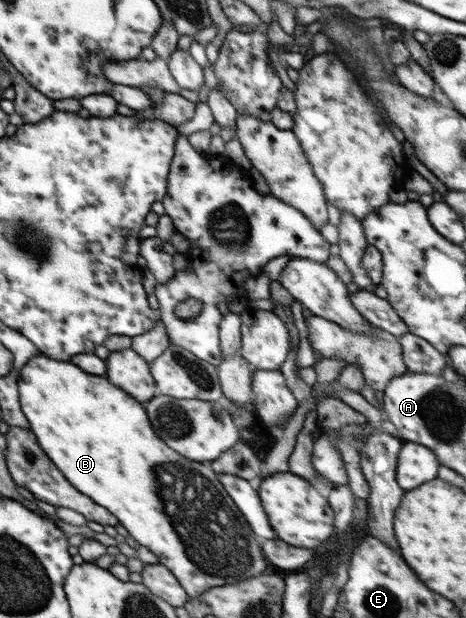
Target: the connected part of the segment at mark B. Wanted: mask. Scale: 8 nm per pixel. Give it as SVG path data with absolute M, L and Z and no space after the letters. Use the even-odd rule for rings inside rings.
M42 353L23 368L18 385L24 415L43 451L54 461L55 466L84 495L91 496L97 504L117 516L119 523L140 545L155 553L159 563L176 576L190 598L198 598L208 589L222 585L236 585L260 575L268 567L248 521L222 489L210 464L184 459L162 439L158 439L143 404L130 392L112 384L106 376L91 375L79 365ZM192 519L196 519L200 527L192 527Z

